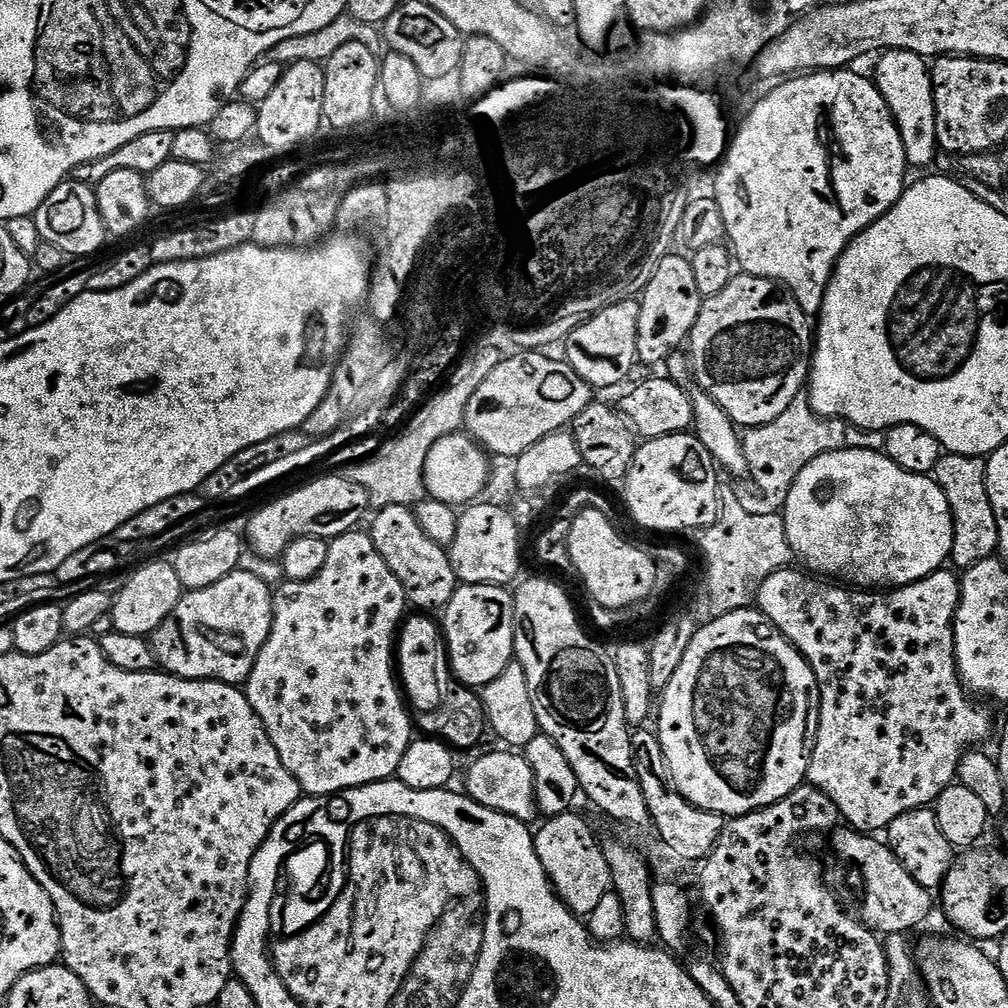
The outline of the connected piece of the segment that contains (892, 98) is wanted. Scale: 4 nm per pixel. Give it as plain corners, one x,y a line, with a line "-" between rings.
888,50
879,57
876,64
874,83
886,98
896,120
898,130
902,134
904,149
908,155
908,163
913,169
928,170
938,157
936,143
936,111
934,110
934,92
932,90
932,73
925,57
910,50

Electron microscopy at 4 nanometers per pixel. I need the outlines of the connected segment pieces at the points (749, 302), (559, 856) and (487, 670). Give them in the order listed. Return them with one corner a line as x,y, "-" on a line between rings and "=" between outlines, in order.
733,275
732,280
720,292
707,297
700,305
692,334
686,344
692,379
741,429
757,428
769,424
786,410
805,391
810,371
810,356
804,352
804,343
810,340
809,317
796,301
796,295
779,280
=
569,810
560,816
545,819
545,824
535,829
534,843
556,895
575,916
587,918
598,907
598,902
602,902
604,895
612,891
612,879
601,841
596,841
591,826
574,813
=
460,584
447,608
443,609
442,616
446,656
461,684
467,684
473,690
483,689
485,684
494,682
508,664
513,663
518,628
514,623
514,596
507,587
499,584

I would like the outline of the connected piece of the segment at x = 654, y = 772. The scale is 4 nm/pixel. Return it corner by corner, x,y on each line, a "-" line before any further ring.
636,730
632,732
632,751
636,762
638,782
642,786
642,794
646,794
646,806
652,815
652,824
658,835
664,839
664,844
676,856
684,860
703,861
709,856
718,838
722,834
726,820
717,812
707,812
694,806
677,792
670,783
666,754
662,754
660,738
652,730

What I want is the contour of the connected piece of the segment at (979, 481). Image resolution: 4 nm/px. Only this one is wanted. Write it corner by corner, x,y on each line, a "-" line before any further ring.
962,454
941,455
936,464
934,479
950,502
954,522
954,542
950,560
953,565
956,563
955,567
960,570
967,570
978,562
993,559
1000,547
998,522
994,518
994,506
990,506
990,494
986,490
985,467
985,461
981,457

